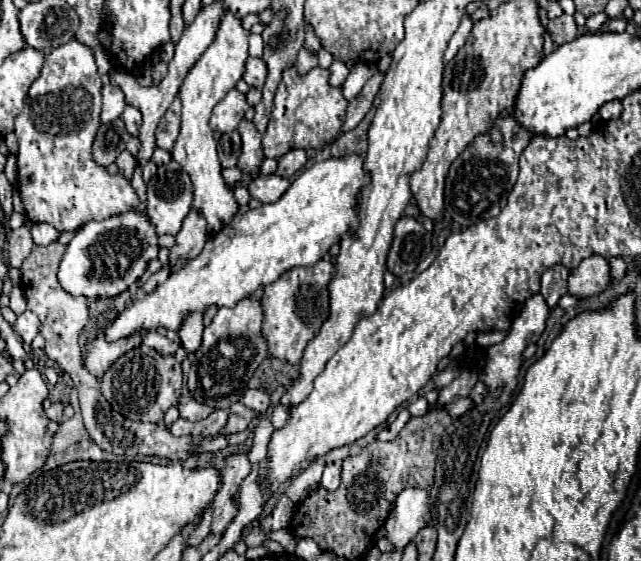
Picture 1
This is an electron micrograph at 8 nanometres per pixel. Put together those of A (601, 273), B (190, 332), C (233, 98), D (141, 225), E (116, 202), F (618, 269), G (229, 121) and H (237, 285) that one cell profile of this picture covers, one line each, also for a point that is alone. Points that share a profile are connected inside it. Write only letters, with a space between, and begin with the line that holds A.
A
B
C G
D
E
F
H

